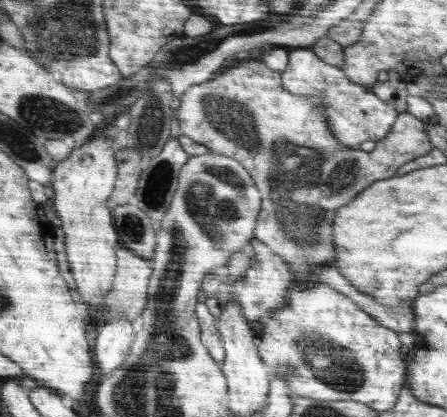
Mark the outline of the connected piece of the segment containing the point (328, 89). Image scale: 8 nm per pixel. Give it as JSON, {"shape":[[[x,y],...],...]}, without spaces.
{"shape":[[[309,47],[290,49],[289,64],[281,75],[285,75],[283,86],[289,87],[288,91],[293,91],[295,95],[312,95],[326,105],[324,115],[328,119],[328,127],[341,145],[358,148],[363,141],[377,142],[389,133],[397,119],[395,106],[381,100],[371,90],[353,83],[337,67],[324,63]]]}

